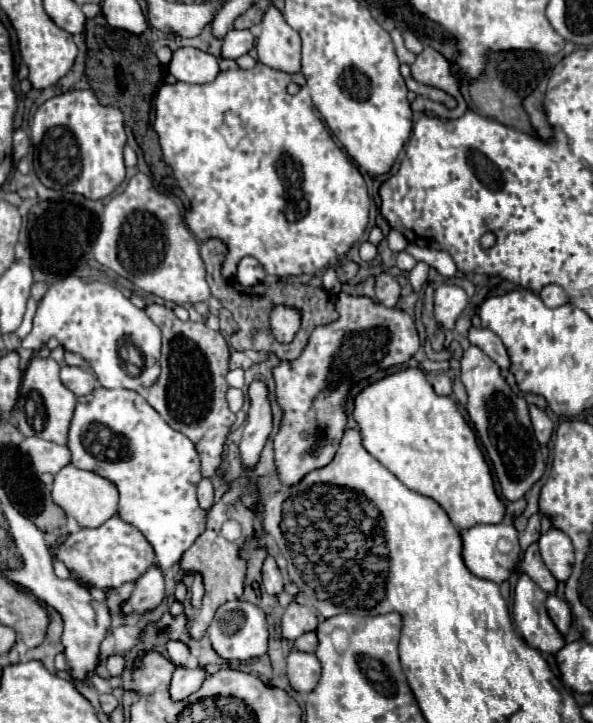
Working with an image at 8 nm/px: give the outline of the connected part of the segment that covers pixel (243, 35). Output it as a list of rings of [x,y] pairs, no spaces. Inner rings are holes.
[[[230,29],[222,41],[222,57],[236,59],[246,55],[254,47],[254,35],[250,29]]]

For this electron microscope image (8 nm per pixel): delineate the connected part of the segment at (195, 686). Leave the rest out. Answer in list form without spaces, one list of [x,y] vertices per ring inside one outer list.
[[[176,669],[170,683],[170,697],[174,701],[184,701],[192,693],[200,689],[206,679],[206,671],[202,669]]]

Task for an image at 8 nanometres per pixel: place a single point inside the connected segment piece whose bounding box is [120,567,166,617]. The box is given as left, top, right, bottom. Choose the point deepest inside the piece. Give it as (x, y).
(148, 593)

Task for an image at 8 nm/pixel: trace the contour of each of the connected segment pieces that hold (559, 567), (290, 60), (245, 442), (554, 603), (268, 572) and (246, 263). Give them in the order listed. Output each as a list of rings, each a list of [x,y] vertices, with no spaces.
[[[550,529],[540,535],[538,547],[540,547],[540,555],[546,567],[550,569],[550,573],[558,581],[566,581],[574,565],[574,547],[572,547],[570,537],[562,533],[560,529]]]
[[[270,7],[262,19],[262,31],[256,41],[258,61],[284,73],[300,73],[300,35],[286,23],[276,7]]]
[[[254,379],[248,387],[248,395],[250,395],[250,409],[244,427],[244,437],[240,441],[242,465],[246,469],[258,463],[260,451],[268,435],[272,433],[272,409],[270,409],[268,385],[262,379]]]
[[[548,595],[548,599],[546,599],[546,609],[548,609],[550,619],[552,619],[554,625],[558,627],[558,631],[560,631],[562,635],[566,635],[568,629],[570,629],[570,621],[572,621],[568,603],[566,603],[564,599],[556,597],[556,595]]]
[[[266,557],[264,567],[262,567],[262,575],[264,575],[264,587],[266,587],[268,595],[276,597],[278,593],[284,591],[284,579],[282,579],[280,569],[272,557]]]
[[[244,257],[240,263],[238,263],[238,271],[236,271],[236,281],[244,287],[252,287],[252,285],[258,285],[262,279],[264,279],[264,269],[262,265],[254,259],[254,257]]]

